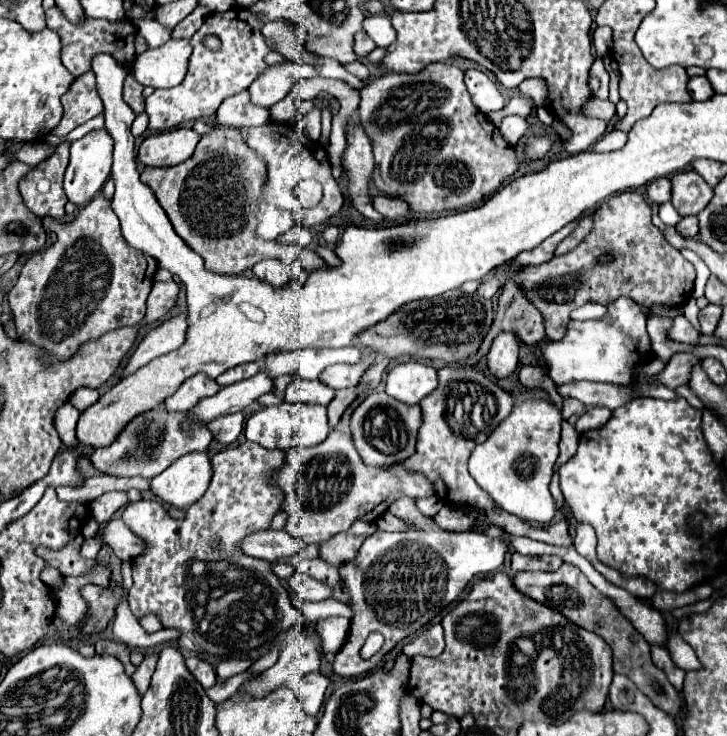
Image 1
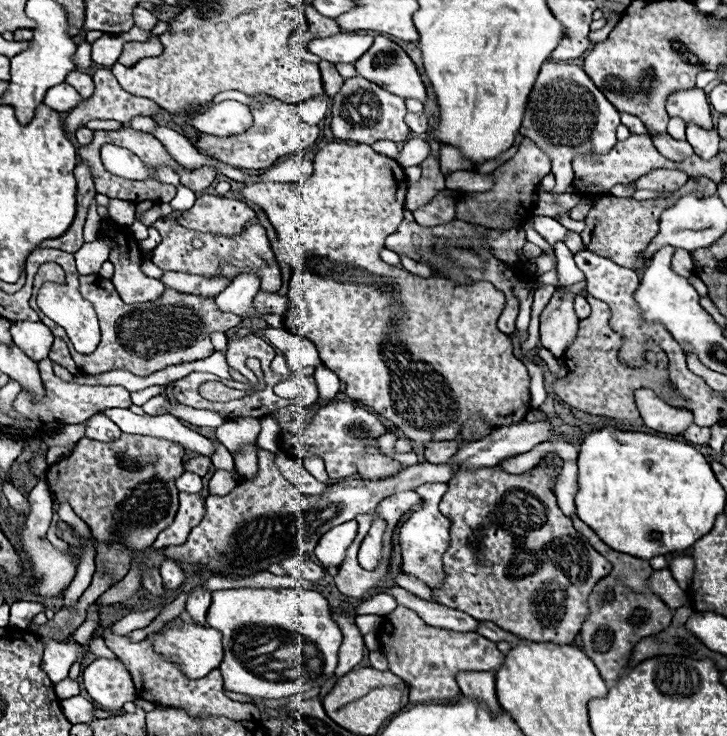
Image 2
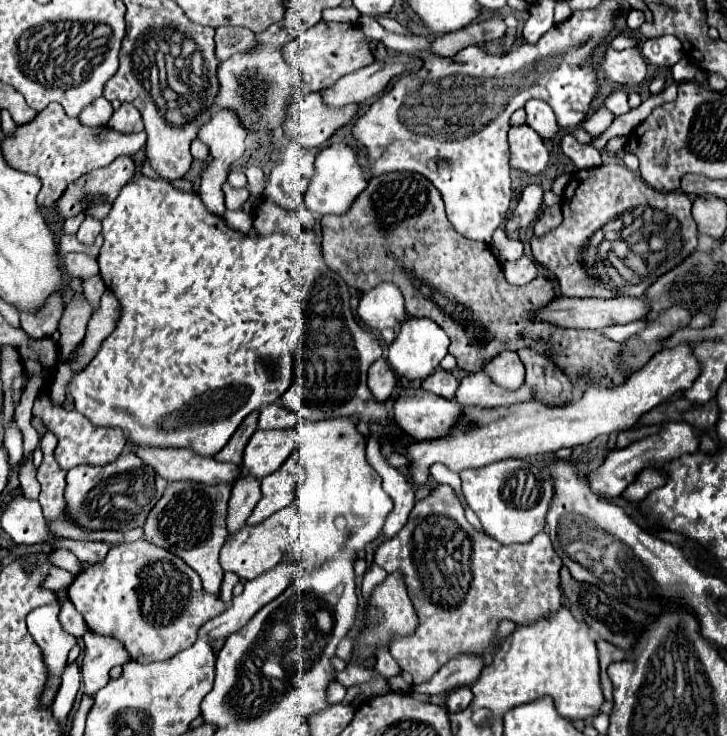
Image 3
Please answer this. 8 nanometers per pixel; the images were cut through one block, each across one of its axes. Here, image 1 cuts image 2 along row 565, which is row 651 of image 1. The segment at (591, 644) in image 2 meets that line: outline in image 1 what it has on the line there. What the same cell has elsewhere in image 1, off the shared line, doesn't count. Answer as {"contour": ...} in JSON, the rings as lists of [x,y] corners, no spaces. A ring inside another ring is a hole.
{"contour":[[[562,564],[560,570],[556,570],[556,572],[516,572],[512,582],[520,594],[560,612],[574,624],[604,638],[604,642],[612,648],[614,672],[628,676],[638,686],[638,690],[644,692],[652,700],[652,704],[658,706],[660,710],[664,710],[668,716],[672,716],[672,718],[678,716],[678,712],[682,708],[680,692],[668,682],[666,674],[652,664],[650,646],[644,640],[644,636],[640,636],[640,632],[636,632],[636,628],[632,628],[632,622],[628,618],[620,616],[620,610],[616,608],[616,604],[612,604],[612,600],[608,600],[600,592],[596,592],[596,588],[588,582],[588,578],[576,566]]]}

